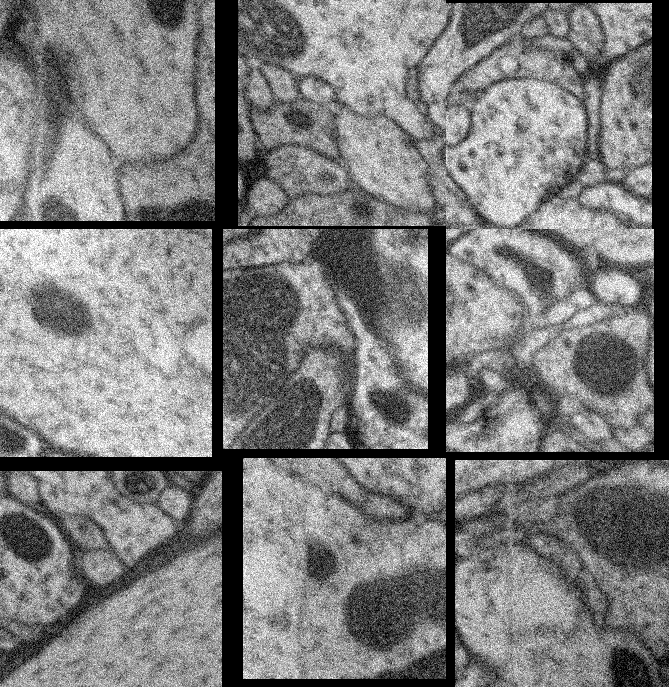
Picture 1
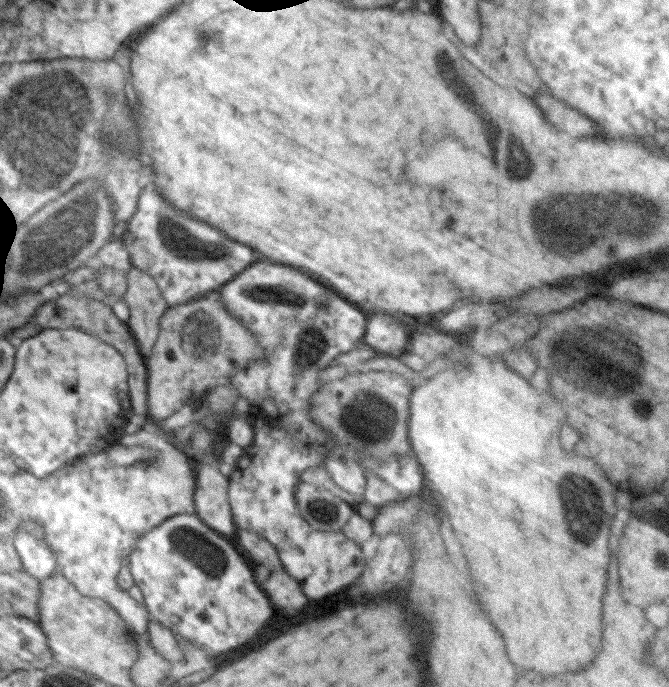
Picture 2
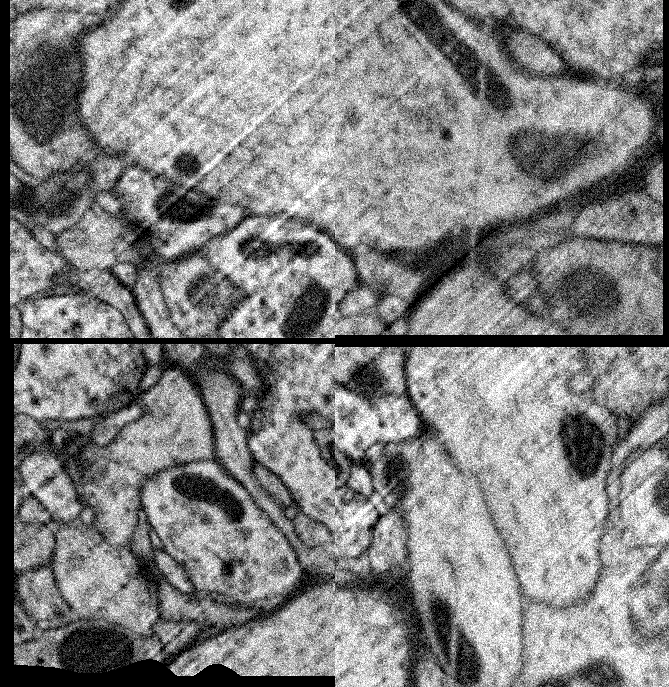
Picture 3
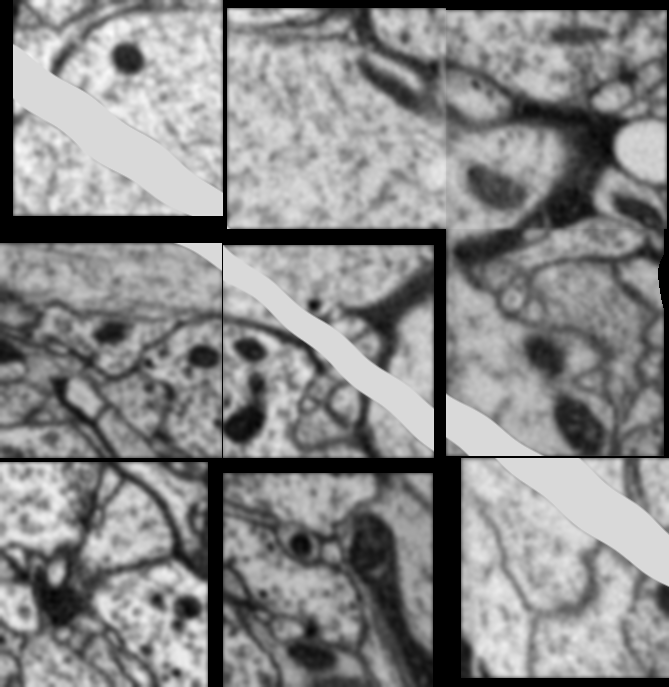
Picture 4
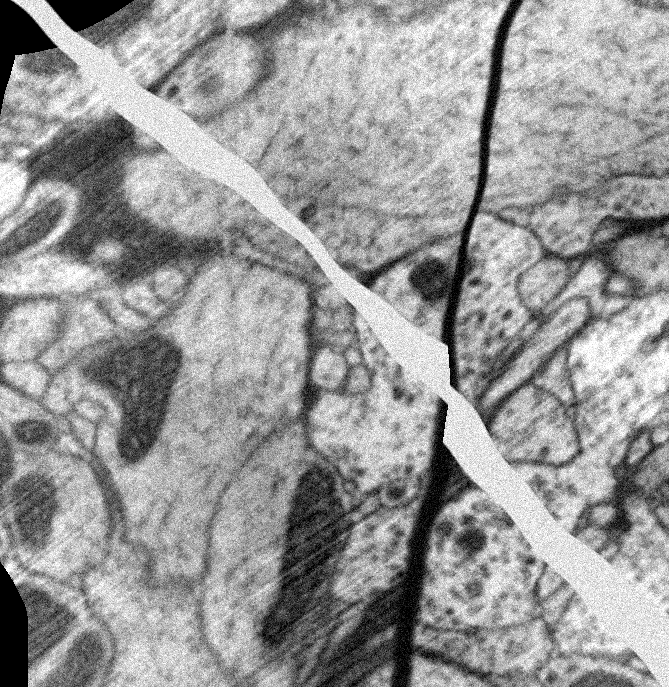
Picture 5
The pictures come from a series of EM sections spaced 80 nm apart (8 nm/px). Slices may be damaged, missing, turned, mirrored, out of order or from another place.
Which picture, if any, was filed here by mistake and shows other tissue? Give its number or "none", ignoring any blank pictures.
none

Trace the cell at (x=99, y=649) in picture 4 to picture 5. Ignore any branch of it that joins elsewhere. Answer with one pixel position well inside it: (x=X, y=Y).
(x=552, y=611)

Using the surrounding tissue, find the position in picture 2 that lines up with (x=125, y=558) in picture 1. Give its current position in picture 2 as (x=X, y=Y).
(x=306, y=587)

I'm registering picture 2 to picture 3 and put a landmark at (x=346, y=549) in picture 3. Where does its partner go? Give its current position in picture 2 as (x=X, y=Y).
(x=338, y=592)

